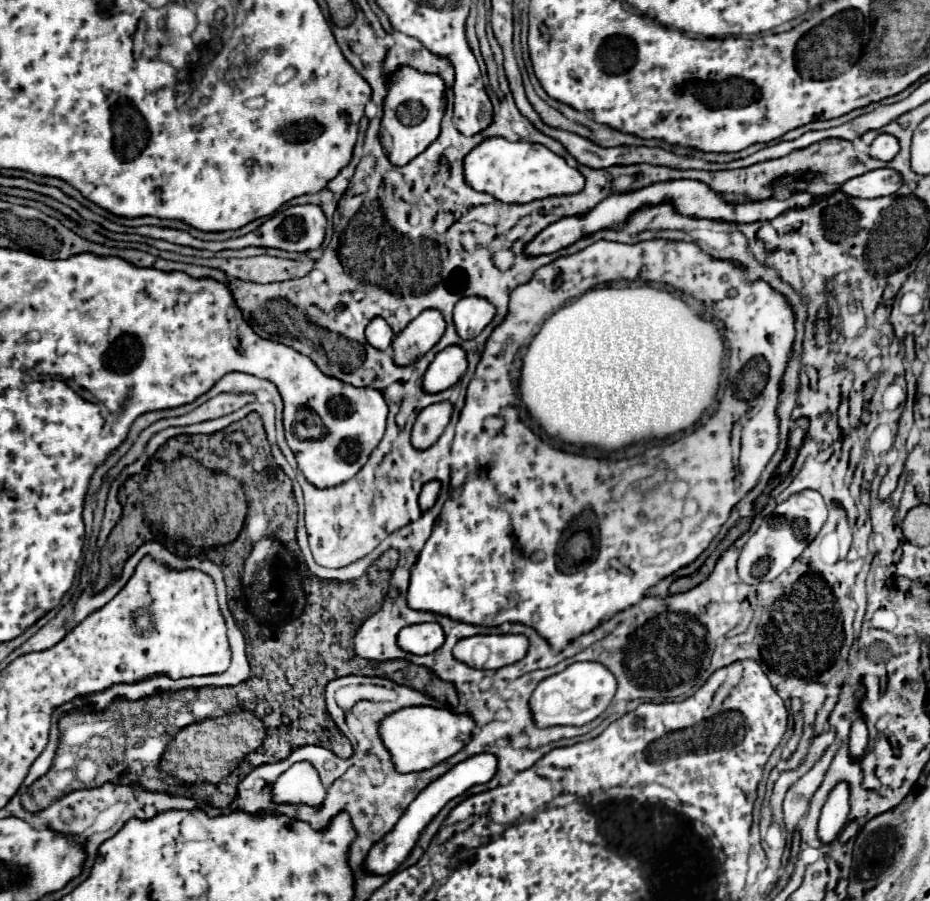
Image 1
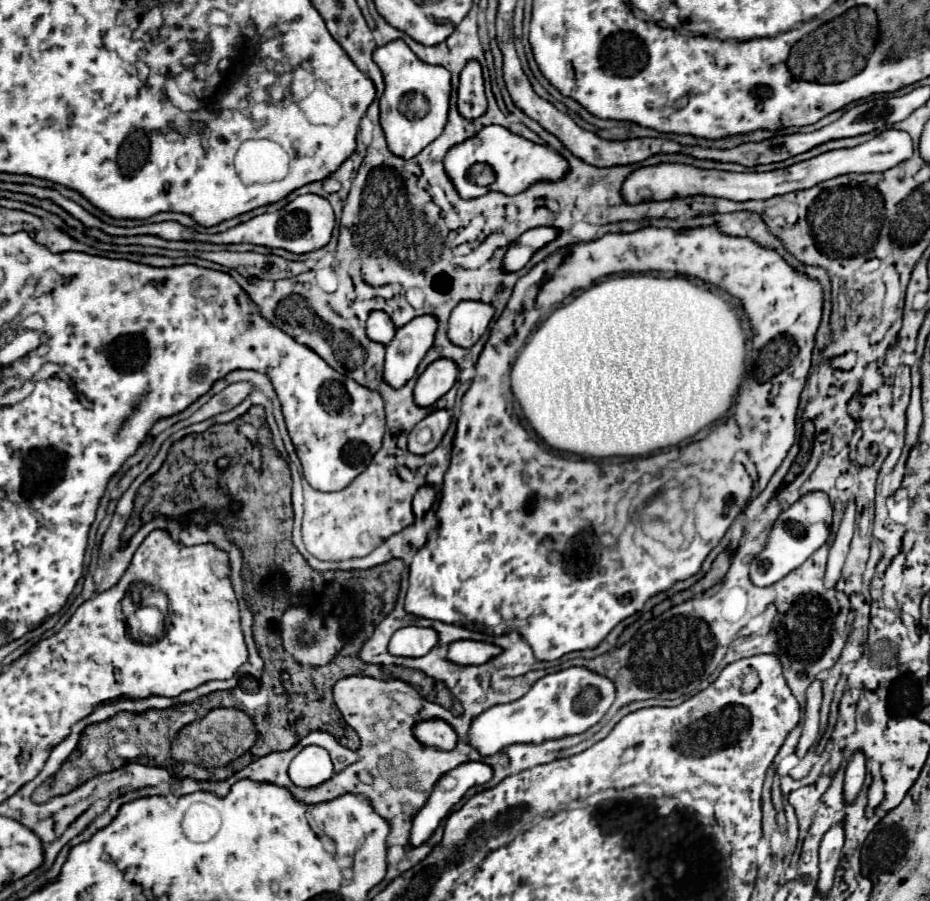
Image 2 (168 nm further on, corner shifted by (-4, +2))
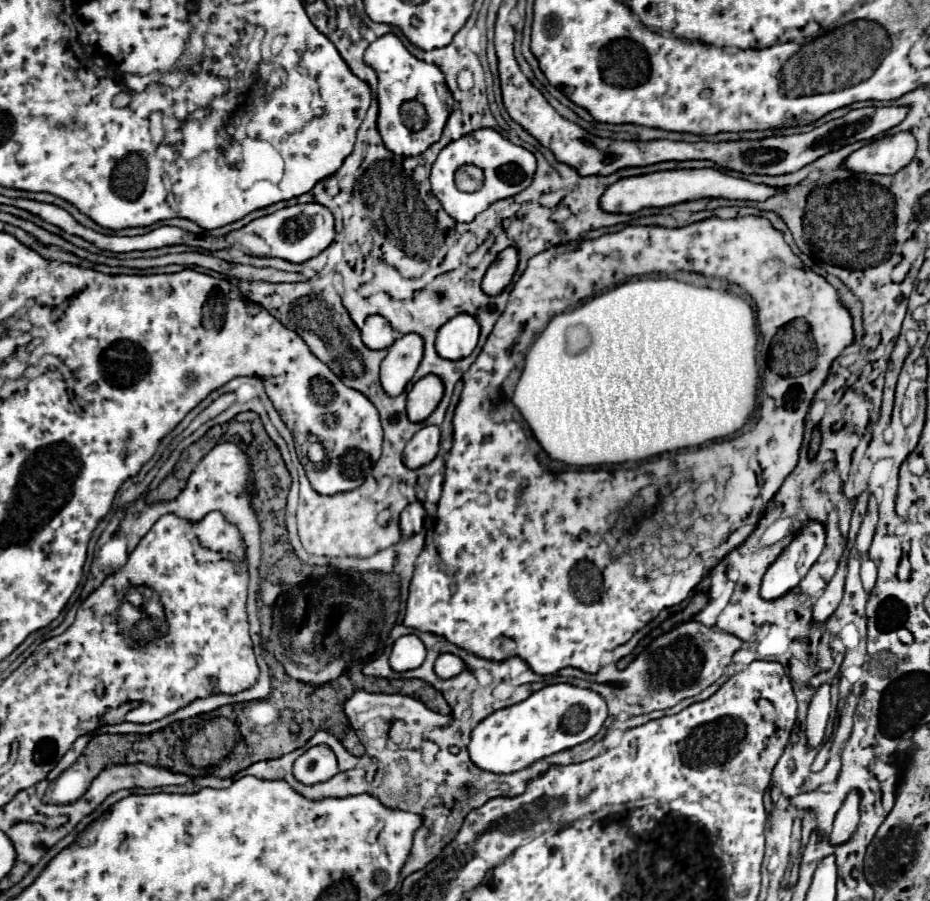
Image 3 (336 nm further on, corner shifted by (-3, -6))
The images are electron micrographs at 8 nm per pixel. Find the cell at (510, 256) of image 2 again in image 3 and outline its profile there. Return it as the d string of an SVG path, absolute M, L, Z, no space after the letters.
M508 247L504 249L498 259L490 265L488 273L484 275L482 279L482 289L488 293L488 295L498 295L504 287L510 285L514 273L516 273L516 267L518 267L518 259L520 259L520 253L518 249L514 247Z

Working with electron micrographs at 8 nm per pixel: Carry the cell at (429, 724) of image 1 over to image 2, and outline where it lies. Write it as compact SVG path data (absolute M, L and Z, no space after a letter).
M425 721L415 727L415 735L425 745L435 745L439 749L455 749L457 733L445 721Z

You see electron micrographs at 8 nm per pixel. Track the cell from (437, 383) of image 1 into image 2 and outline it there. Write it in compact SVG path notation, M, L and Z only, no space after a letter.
M439 359L433 361L417 379L413 397L419 407L431 407L437 399L441 399L457 381L457 369L453 361Z

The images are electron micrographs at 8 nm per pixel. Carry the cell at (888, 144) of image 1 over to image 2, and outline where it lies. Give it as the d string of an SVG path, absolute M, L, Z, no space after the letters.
M887 129L879 133L877 137L873 137L871 141L865 141L857 147L827 151L809 161L795 163L791 167L767 171L767 173L731 173L731 171L717 171L717 169L699 169L699 167L683 165L683 163L661 163L653 167L639 167L623 181L621 197L625 199L625 203L631 203L631 205L643 203L643 201L665 201L665 199L693 197L693 195L711 195L711 197L723 197L731 201L771 199L775 195L809 189L813 185L819 185L827 179L833 179L845 173L887 171L899 165L901 161L909 159L911 155L913 155L913 141L909 133L899 131L899 129Z

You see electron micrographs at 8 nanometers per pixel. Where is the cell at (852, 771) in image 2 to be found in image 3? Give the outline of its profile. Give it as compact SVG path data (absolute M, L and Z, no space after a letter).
M852 789L846 795L840 811L836 813L830 843L838 845L838 843L844 843L844 841L848 841L852 837L852 833L854 833L854 829L858 825L858 813L860 813L858 807L860 807L860 795L858 795L856 789Z

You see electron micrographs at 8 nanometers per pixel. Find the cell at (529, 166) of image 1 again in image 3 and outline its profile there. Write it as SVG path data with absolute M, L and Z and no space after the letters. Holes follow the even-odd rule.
M478 129L478 131L472 131L470 135L460 137L458 141L452 141L440 151L436 163L432 165L430 181L432 181L434 195L438 197L438 201L442 203L448 215L452 215L456 221L472 221L474 215L484 211L494 201L508 199L524 191L532 183L534 173L536 173L536 157L530 151L510 143L494 129ZM466 163L480 167L486 175L484 187L476 193L462 193L454 185L454 173Z

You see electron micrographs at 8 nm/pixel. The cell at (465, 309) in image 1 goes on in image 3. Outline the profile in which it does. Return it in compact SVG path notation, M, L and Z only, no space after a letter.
M460 313L444 323L436 337L436 351L444 359L464 359L478 345L480 325L468 313Z

